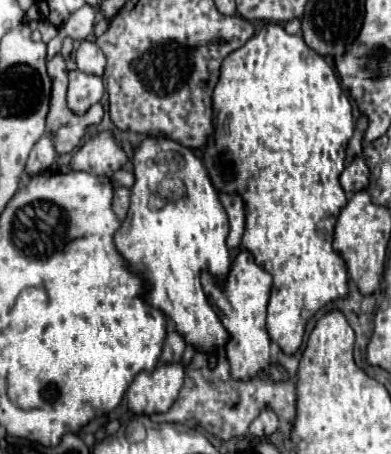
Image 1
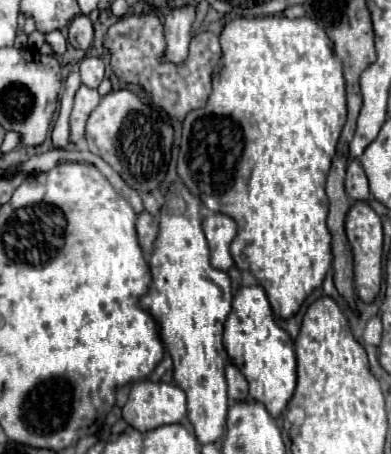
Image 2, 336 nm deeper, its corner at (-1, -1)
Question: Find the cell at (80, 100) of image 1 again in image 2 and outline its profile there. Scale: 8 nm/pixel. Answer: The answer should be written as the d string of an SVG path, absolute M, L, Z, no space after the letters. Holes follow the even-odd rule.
M81 84L81 88L75 94L75 106L71 112L71 140L73 142L83 138L85 122L87 122L89 114L93 112L93 108L99 104L99 100L101 100L101 96L97 94L97 90Z

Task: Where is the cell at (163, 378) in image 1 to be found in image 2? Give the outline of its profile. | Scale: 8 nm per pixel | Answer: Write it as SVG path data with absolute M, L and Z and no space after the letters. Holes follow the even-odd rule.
M141 380L131 386L123 420L139 432L181 422L187 416L185 392L177 384Z

